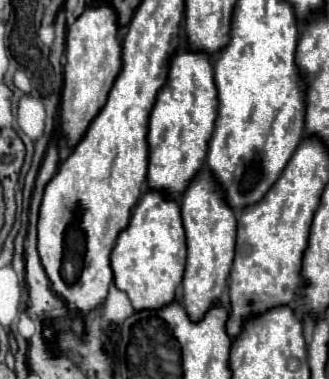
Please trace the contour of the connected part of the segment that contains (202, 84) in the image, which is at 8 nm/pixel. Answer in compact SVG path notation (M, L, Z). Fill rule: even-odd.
M195 51L175 53L165 85L161 87L149 119L149 189L169 189L173 197L185 193L189 177L205 165L209 137L213 135L213 121L217 119L217 89L213 83L213 65L209 55Z

